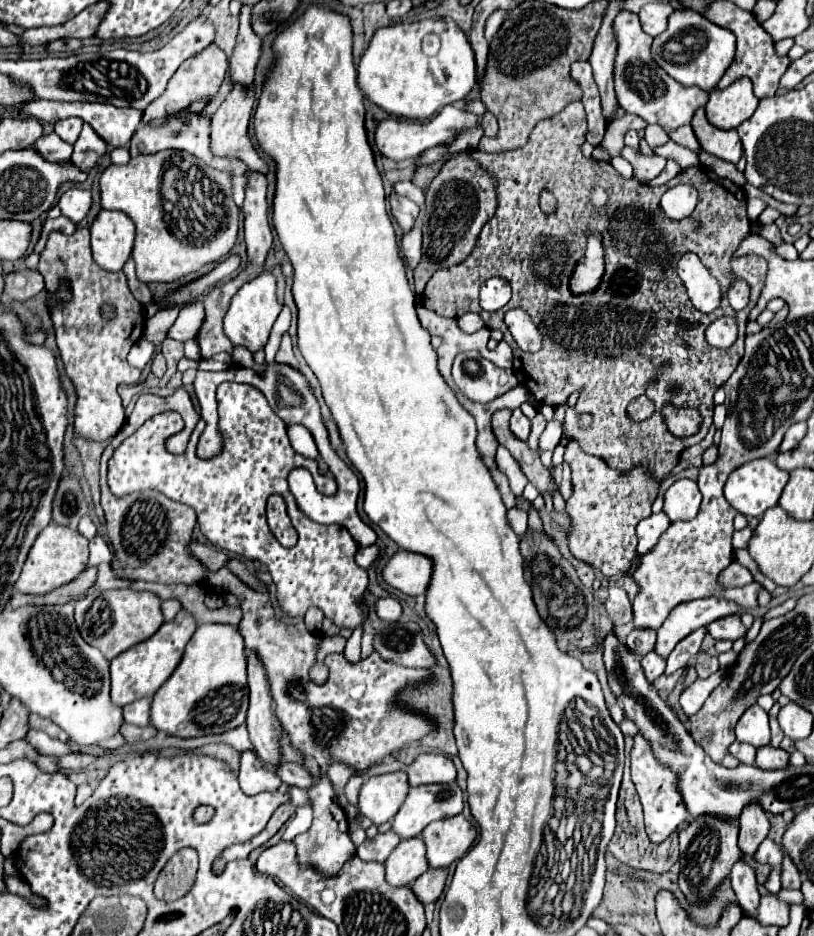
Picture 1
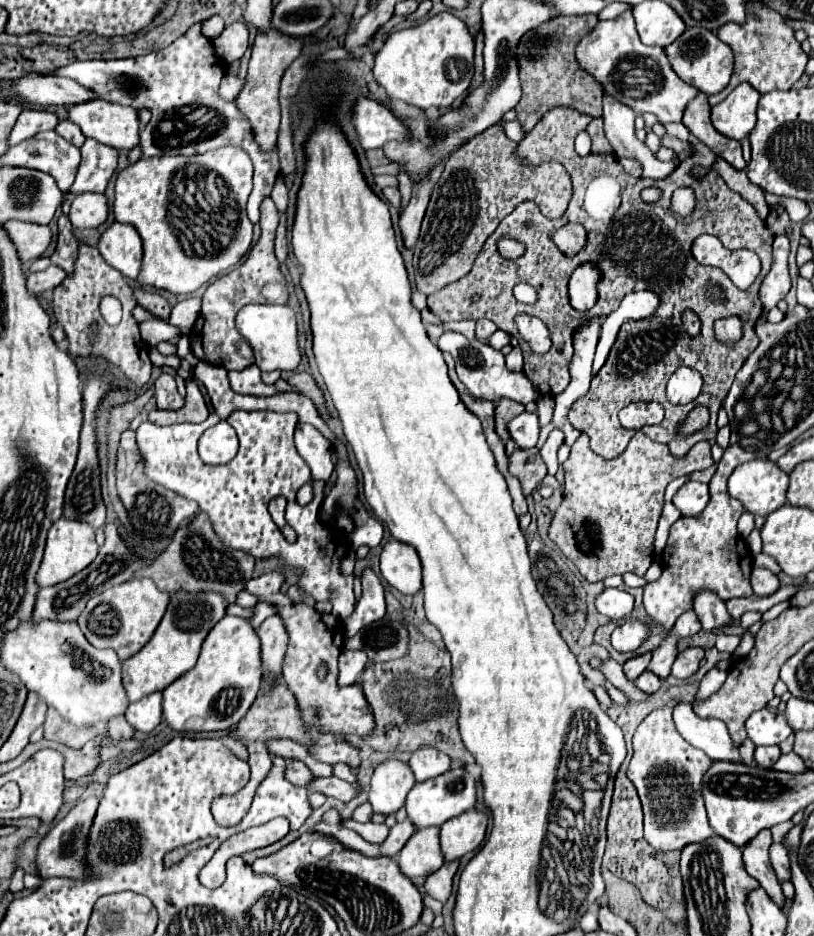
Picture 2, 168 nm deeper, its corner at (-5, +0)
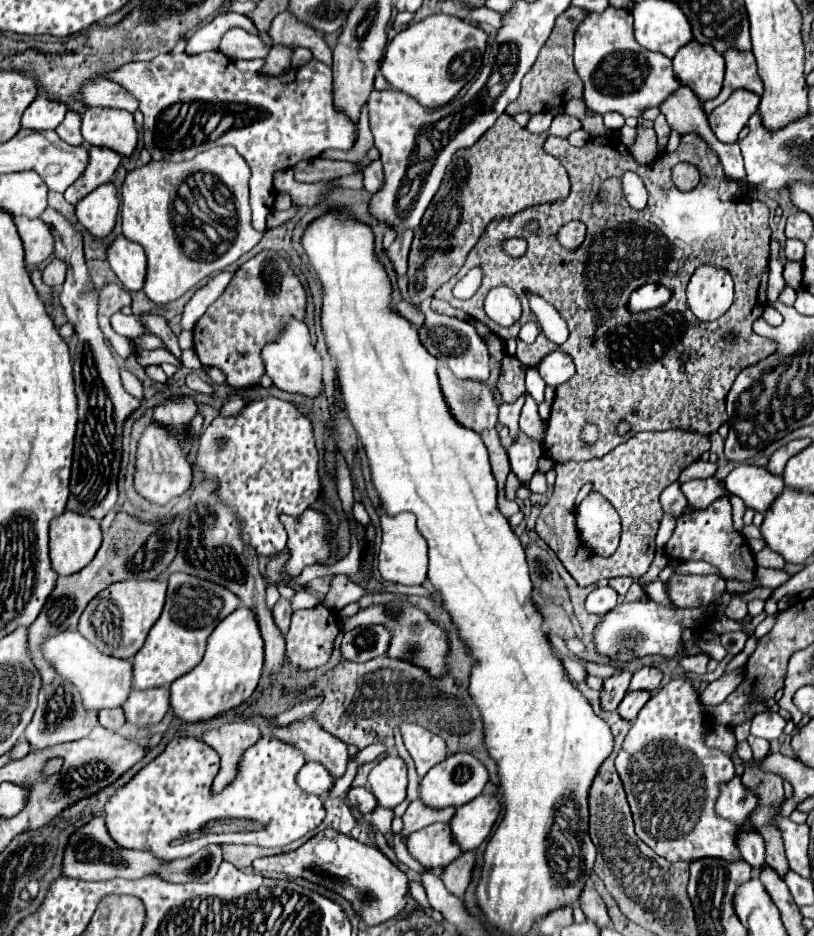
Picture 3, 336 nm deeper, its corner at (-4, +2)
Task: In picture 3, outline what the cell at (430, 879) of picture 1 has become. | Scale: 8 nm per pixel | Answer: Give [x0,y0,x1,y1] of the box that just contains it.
[440,851,474,897]

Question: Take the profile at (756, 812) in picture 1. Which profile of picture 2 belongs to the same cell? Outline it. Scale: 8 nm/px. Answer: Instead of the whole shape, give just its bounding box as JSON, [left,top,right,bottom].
[743,829,785,907]

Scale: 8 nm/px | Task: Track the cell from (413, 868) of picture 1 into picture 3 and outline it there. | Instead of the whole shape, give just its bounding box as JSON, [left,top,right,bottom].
[406,823,462,869]

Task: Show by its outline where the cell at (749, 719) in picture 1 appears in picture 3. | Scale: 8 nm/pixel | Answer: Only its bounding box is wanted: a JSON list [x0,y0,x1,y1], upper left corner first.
[750,711,786,741]

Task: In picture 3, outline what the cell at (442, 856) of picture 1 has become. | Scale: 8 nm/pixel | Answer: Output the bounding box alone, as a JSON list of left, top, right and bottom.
[450,795,500,851]

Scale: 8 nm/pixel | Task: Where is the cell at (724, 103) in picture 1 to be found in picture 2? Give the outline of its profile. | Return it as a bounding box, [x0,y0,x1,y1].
[711,83,761,141]

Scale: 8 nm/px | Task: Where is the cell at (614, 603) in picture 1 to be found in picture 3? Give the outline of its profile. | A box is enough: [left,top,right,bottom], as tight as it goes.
[586,585,618,615]

